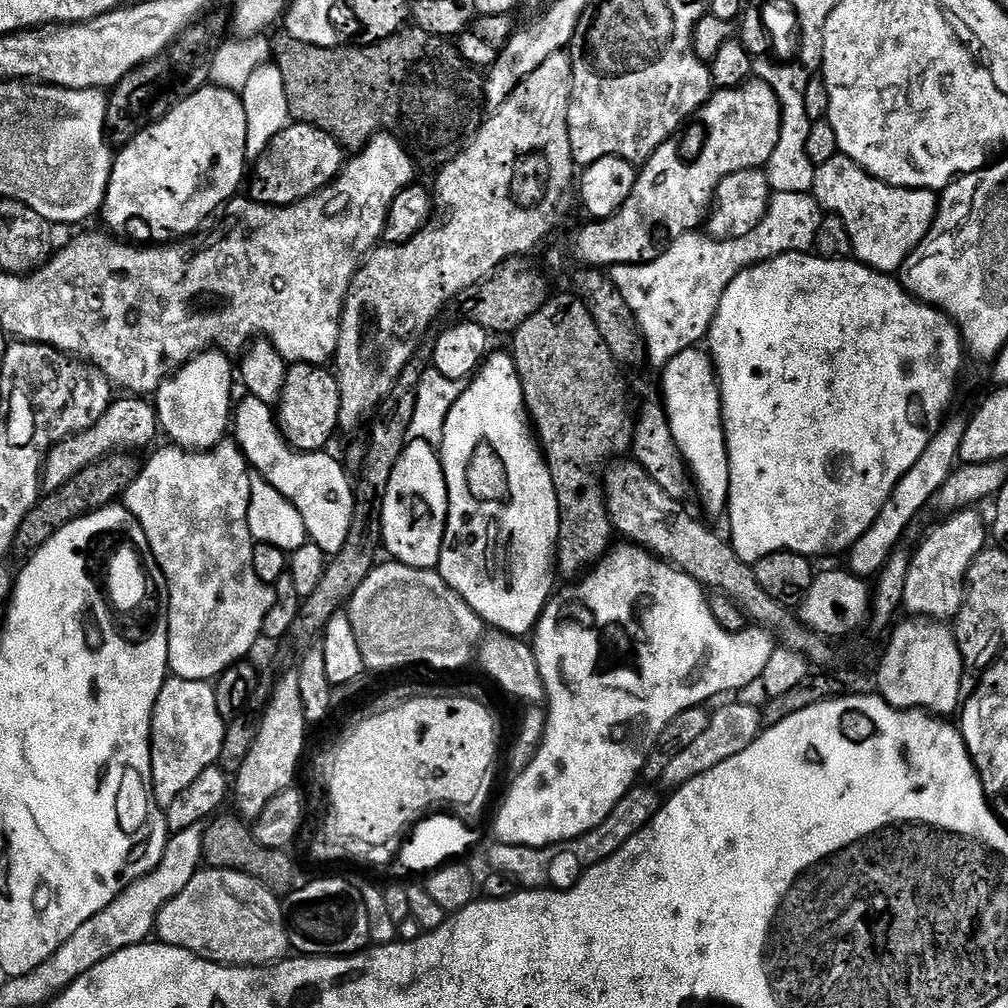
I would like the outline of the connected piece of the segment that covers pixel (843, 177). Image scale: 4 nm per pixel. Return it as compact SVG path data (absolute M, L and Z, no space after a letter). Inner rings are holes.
M843 154L830 158L830 162L816 168L816 180L812 192L825 213L840 216L846 222L846 230L852 239L852 251L860 263L875 268L881 274L896 274L904 267L906 258L918 247L935 222L937 193L930 188L894 188L871 176L865 168L859 168L854 161Z

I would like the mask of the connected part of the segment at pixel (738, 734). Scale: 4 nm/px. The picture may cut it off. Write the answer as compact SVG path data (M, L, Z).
M724 704L717 712L710 715L710 726L706 726L706 731L700 735L682 754L670 761L670 766L666 766L664 772L659 773L658 780L668 787L668 790L680 788L686 782L690 782L698 774L706 770L714 770L726 758L734 758L750 746L762 731L760 724L760 712L752 704Z

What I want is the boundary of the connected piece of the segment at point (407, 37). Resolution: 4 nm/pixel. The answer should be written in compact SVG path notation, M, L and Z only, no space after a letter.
M405 26L401 28L398 34L394 34L377 44L361 43L360 48L344 48L344 46L323 48L320 45L310 45L299 41L287 34L280 34L277 40L275 38L271 41L271 59L278 70L281 71L283 85L286 88L286 99L289 103L289 114L295 123L309 124L326 134L330 134L340 143L340 147L345 150L351 150L351 148L353 148L352 150L359 150L377 134L395 134L405 141L412 140L412 144L410 143L410 155L417 165L423 166L425 164L426 167L432 168L431 170L439 170L445 164L450 163L461 152L465 144L475 136L486 116L484 80L481 73L472 65L467 64L453 45L451 48L448 44L451 43L445 37L426 34L426 30L415 26Z

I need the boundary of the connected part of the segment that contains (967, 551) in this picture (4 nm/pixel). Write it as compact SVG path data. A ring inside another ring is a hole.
M976 510L953 511L949 515L952 517L942 521L921 542L920 549L911 553L902 605L905 613L937 622L951 621L960 613L971 566L990 540L990 528L986 520L984 524L983 518L972 511Z

